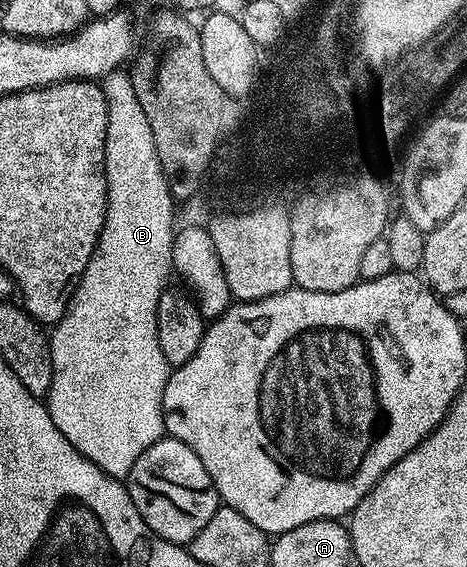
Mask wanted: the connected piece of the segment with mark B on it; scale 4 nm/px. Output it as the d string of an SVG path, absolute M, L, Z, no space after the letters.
M122 69L113 70L100 83L103 96L107 100L107 140L105 141L105 179L107 180L107 208L105 209L105 223L101 238L97 242L95 252L79 280L73 293L73 300L69 303L69 310L52 327L49 334L49 347L53 361L53 379L47 395L47 405L51 420L55 420L55 428L67 436L67 440L87 460L94 462L104 474L109 474L118 480L128 479L131 468L151 444L155 444L165 434L165 421L161 405L163 404L163 388L167 384L171 373L171 365L160 354L159 336L157 335L157 305L162 291L166 289L165 277L170 276L173 264L172 250L175 235L175 199L168 188L163 168L160 167L158 153L155 150L154 137L150 125L147 124L146 113L135 96L135 87L128 73Z

